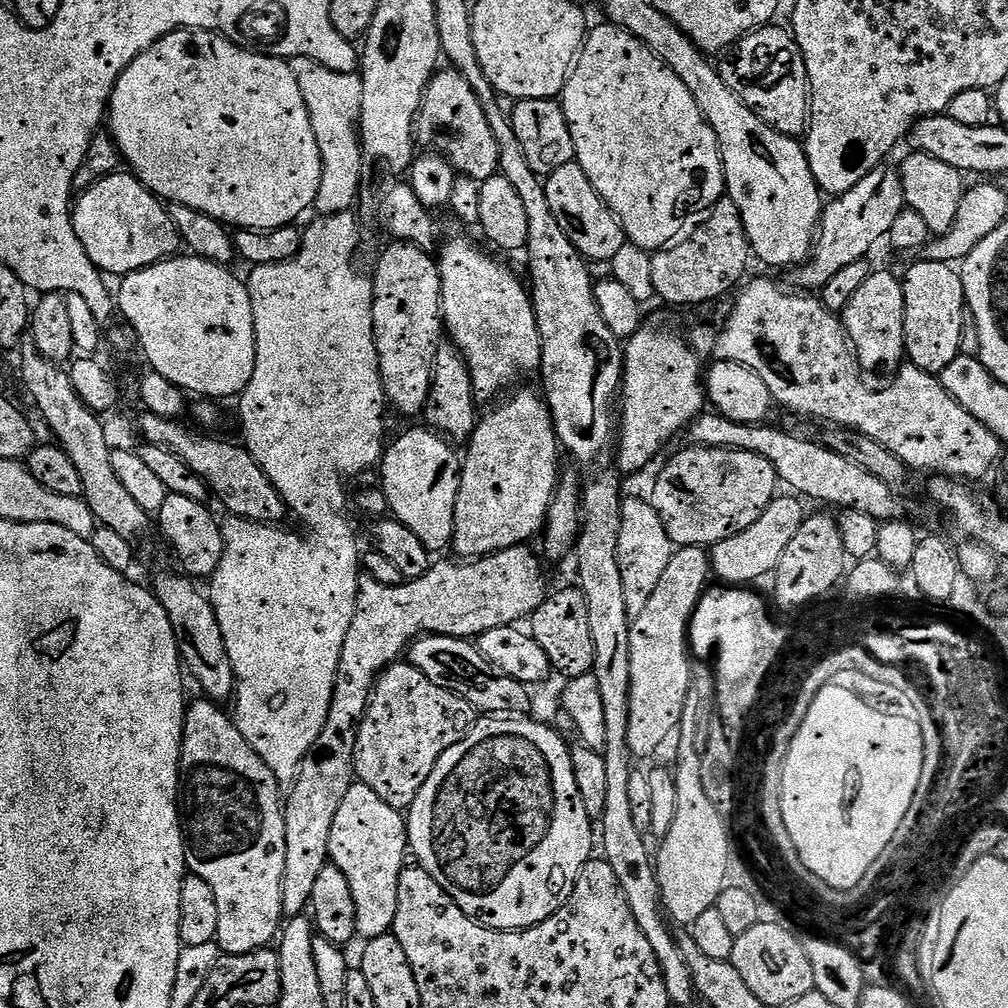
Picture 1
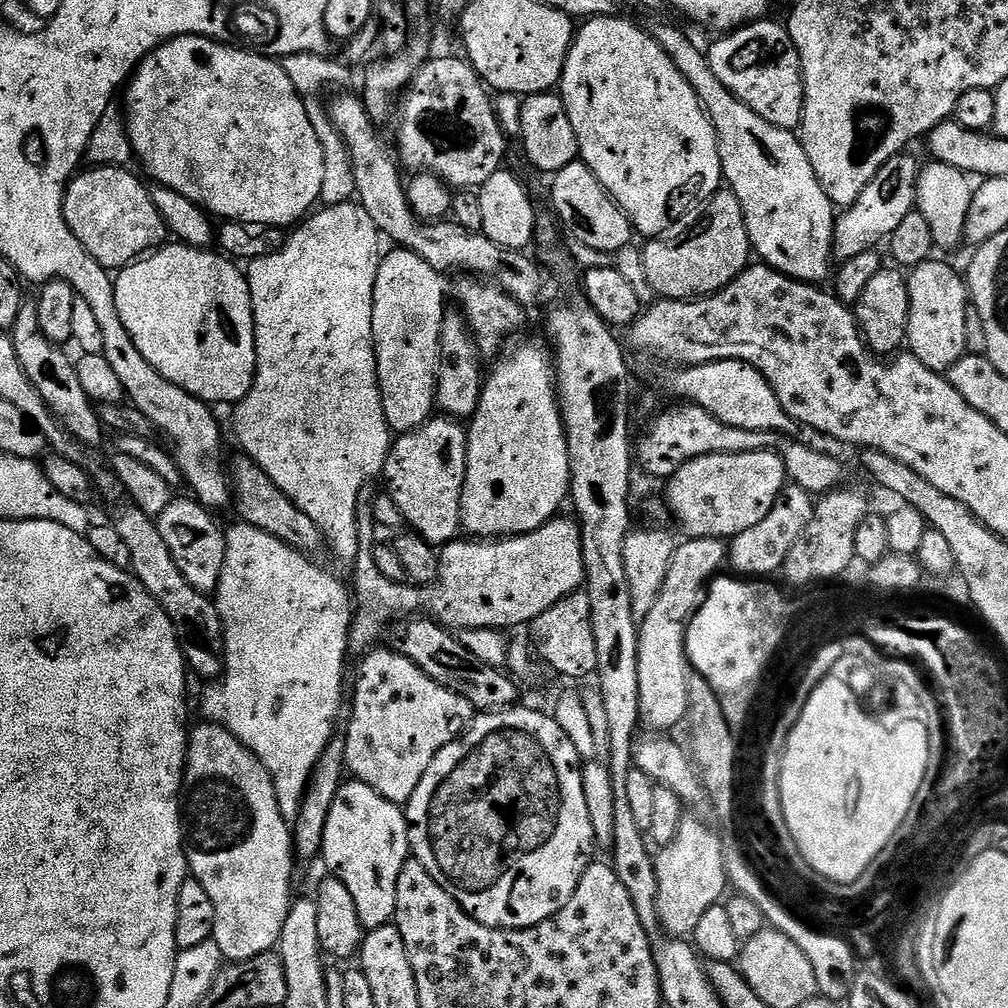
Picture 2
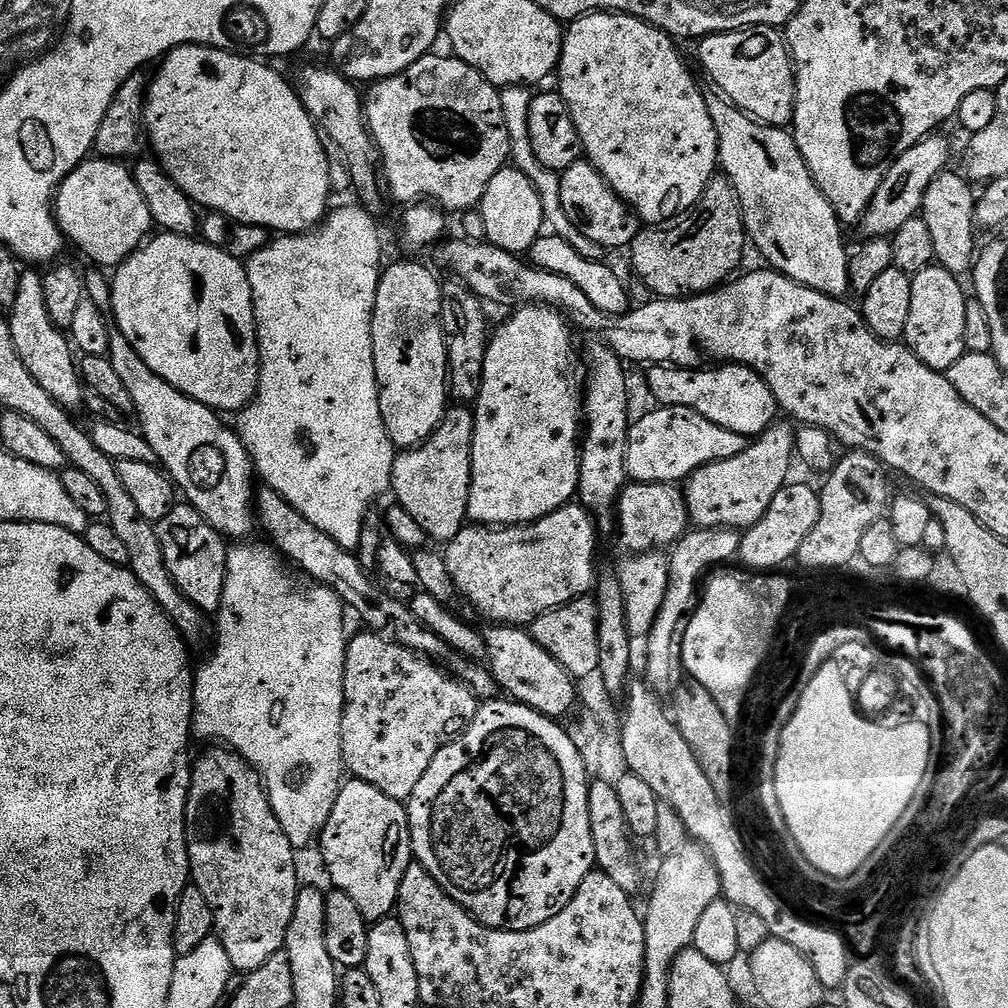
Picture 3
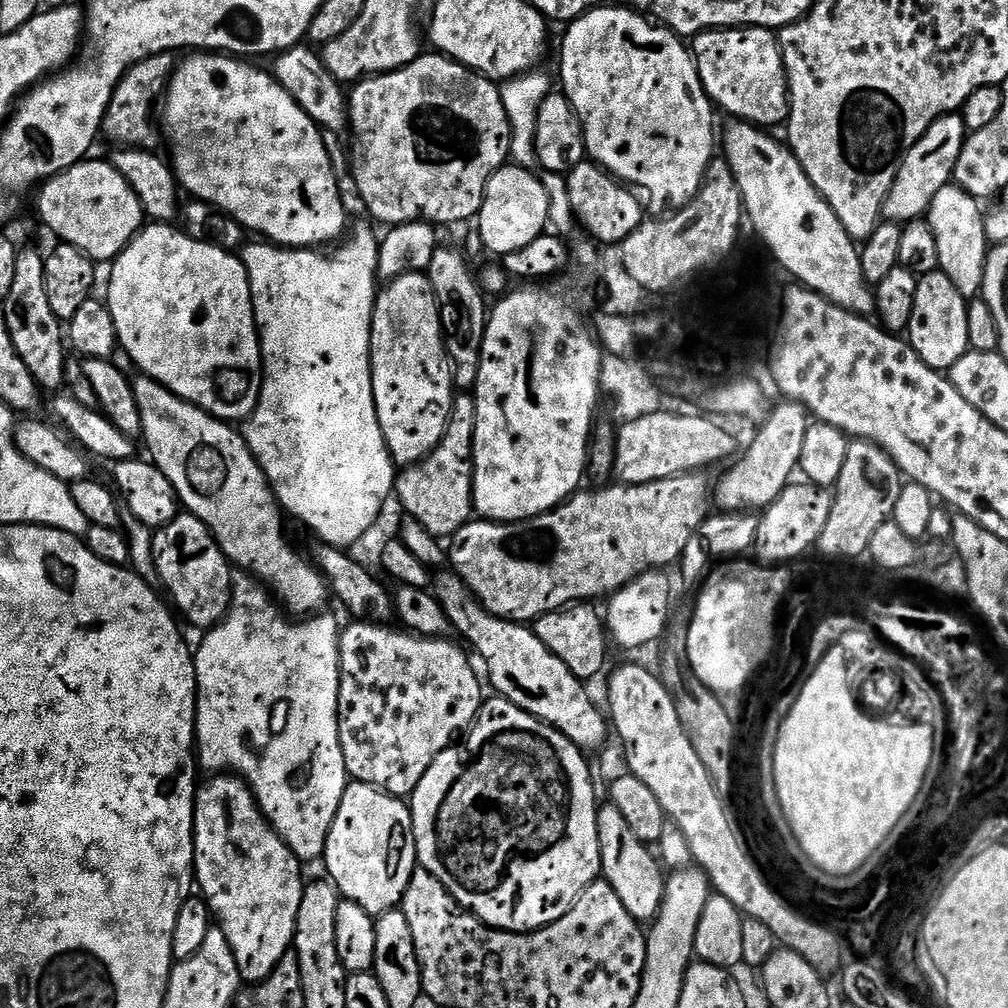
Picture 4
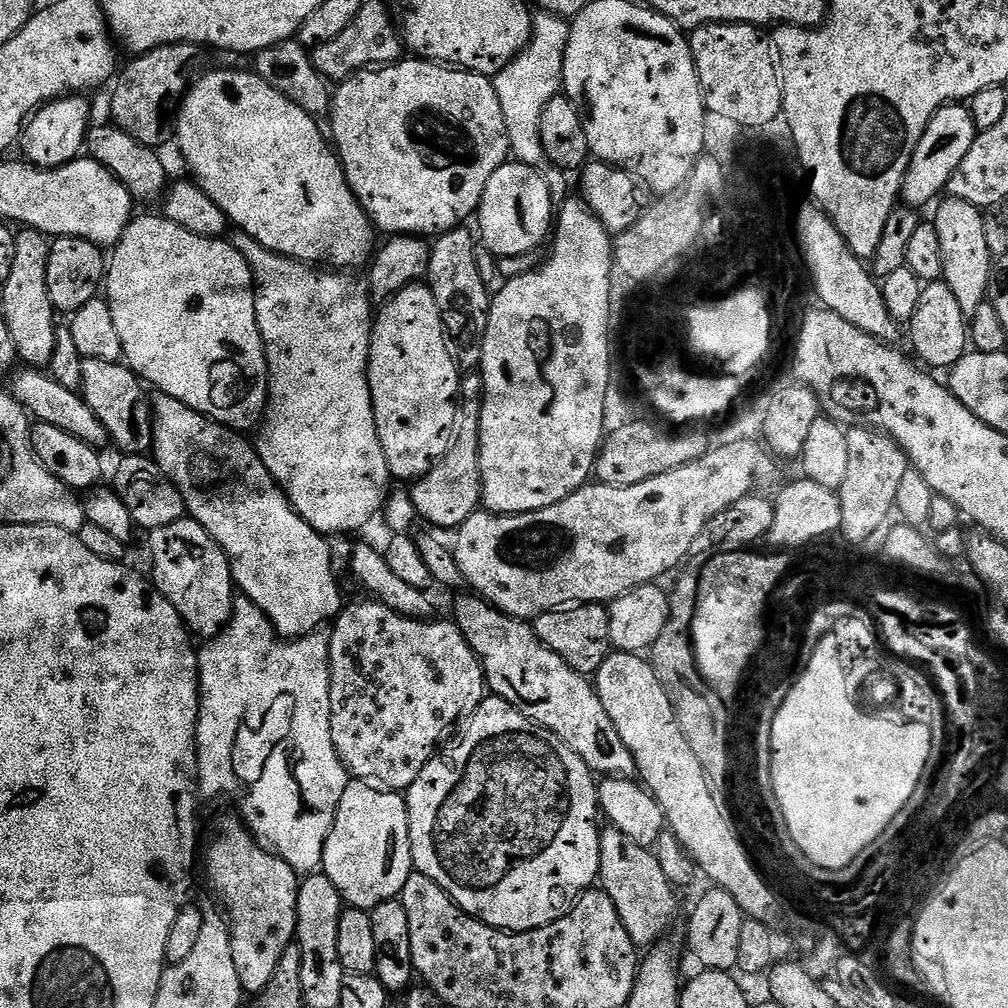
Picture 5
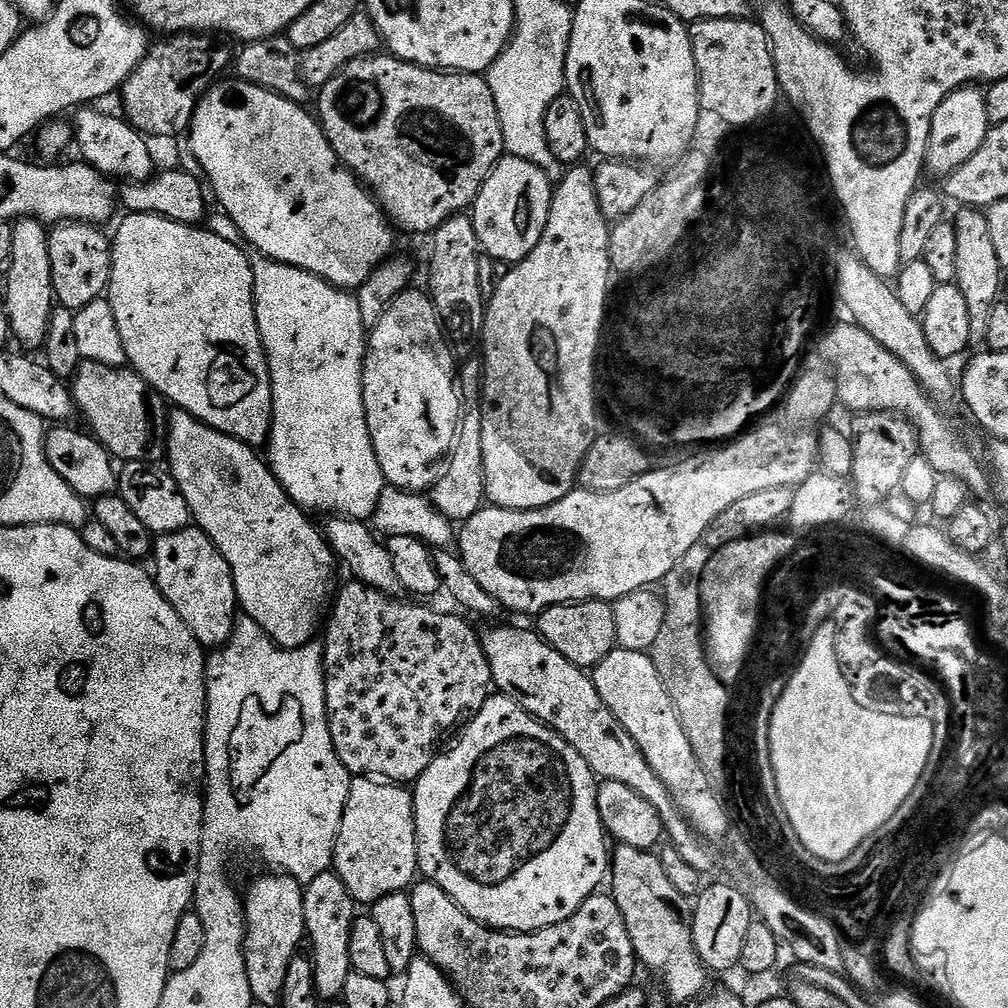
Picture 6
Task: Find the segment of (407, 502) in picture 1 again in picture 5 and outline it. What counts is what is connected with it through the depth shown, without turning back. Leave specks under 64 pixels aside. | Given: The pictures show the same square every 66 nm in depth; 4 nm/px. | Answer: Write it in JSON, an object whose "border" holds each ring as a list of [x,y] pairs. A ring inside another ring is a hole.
{"border":[[[468,374],[460,381],[458,423],[452,447],[425,476],[411,485],[410,495],[421,521],[436,528],[459,530],[481,507],[480,494],[480,415],[484,401],[484,381],[479,375]]]}

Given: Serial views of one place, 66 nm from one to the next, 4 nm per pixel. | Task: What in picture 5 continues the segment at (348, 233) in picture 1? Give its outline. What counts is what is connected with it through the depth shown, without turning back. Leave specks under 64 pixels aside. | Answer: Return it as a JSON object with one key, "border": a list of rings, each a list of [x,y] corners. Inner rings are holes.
{"border":[[[243,234],[231,237],[230,242],[244,255],[246,262],[252,268],[252,278],[256,285],[256,321],[260,337],[268,353],[268,407],[264,409],[263,421],[255,433],[257,434],[256,440],[254,439],[256,453],[262,458],[266,470],[270,470],[270,474],[276,479],[276,483],[280,485],[280,489],[284,491],[292,505],[312,504],[310,519],[316,532],[359,533],[376,513],[384,508],[385,501],[390,495],[390,487],[388,488],[390,473],[386,454],[382,450],[382,442],[378,438],[378,430],[374,422],[372,395],[368,381],[368,343],[372,340],[374,304],[369,297],[367,287],[361,281],[359,284],[358,281],[351,280],[348,277],[351,275],[341,274],[336,270],[321,270],[319,267],[293,260],[291,256],[279,256],[276,252],[266,250],[258,241],[251,240],[249,236]],[[236,598],[232,601],[232,617],[228,623],[228,627],[224,631],[218,633],[213,640],[207,641],[198,652],[198,659],[200,661],[200,721],[196,723],[196,758],[198,761],[198,788],[201,793],[209,792],[212,796],[229,796],[234,803],[240,807],[239,815],[242,817],[245,824],[248,825],[253,836],[260,841],[261,844],[267,846],[276,855],[290,865],[292,869],[298,874],[312,874],[323,865],[324,862],[324,847],[326,846],[326,838],[330,834],[330,830],[334,826],[334,818],[336,811],[340,805],[342,794],[346,790],[346,786],[350,783],[350,773],[344,767],[344,763],[340,760],[340,756],[336,753],[334,746],[334,738],[330,730],[330,666],[328,665],[328,636],[324,634],[313,634],[310,636],[302,636],[298,640],[290,640],[285,642],[283,639],[277,637],[276,633],[272,631],[272,623],[266,618],[266,614],[262,614],[262,610],[258,610],[258,606],[254,606],[254,602],[245,600],[243,598]]]}

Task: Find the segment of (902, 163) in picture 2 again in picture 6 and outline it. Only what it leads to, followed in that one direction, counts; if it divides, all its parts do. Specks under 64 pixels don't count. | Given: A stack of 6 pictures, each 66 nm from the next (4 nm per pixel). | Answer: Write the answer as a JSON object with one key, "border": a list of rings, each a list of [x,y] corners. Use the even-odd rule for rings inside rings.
{"border":[[[979,87],[960,88],[950,94],[946,102],[938,106],[932,119],[928,149],[924,155],[927,171],[932,171],[934,175],[940,176],[939,178],[946,178],[954,170],[958,170],[958,166],[970,162],[970,158],[978,154],[982,142],[986,142],[989,127],[984,92]]]}

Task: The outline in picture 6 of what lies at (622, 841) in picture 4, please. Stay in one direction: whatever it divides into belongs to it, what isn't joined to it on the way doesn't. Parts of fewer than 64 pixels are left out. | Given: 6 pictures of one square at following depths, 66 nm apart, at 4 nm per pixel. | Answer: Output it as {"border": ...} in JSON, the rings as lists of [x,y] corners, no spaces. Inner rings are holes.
{"border":[[[616,844],[610,856],[610,884],[611,880],[610,895],[618,902],[622,918],[626,918],[626,930],[630,930],[630,942],[636,951],[637,961],[643,967],[645,964],[664,983],[663,991],[671,1003],[672,1000],[676,1004],[699,1001],[709,987],[710,973],[701,962],[692,941],[692,908],[689,897],[678,894],[678,889],[670,882],[670,878],[666,878],[666,870],[662,870],[659,855],[634,850],[634,846]]]}

